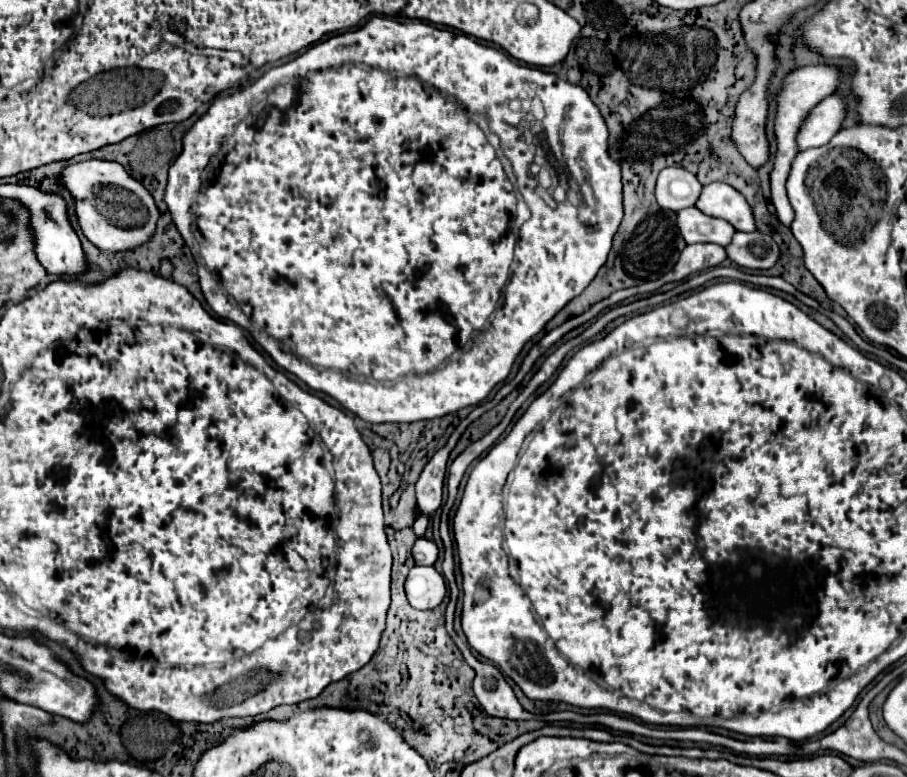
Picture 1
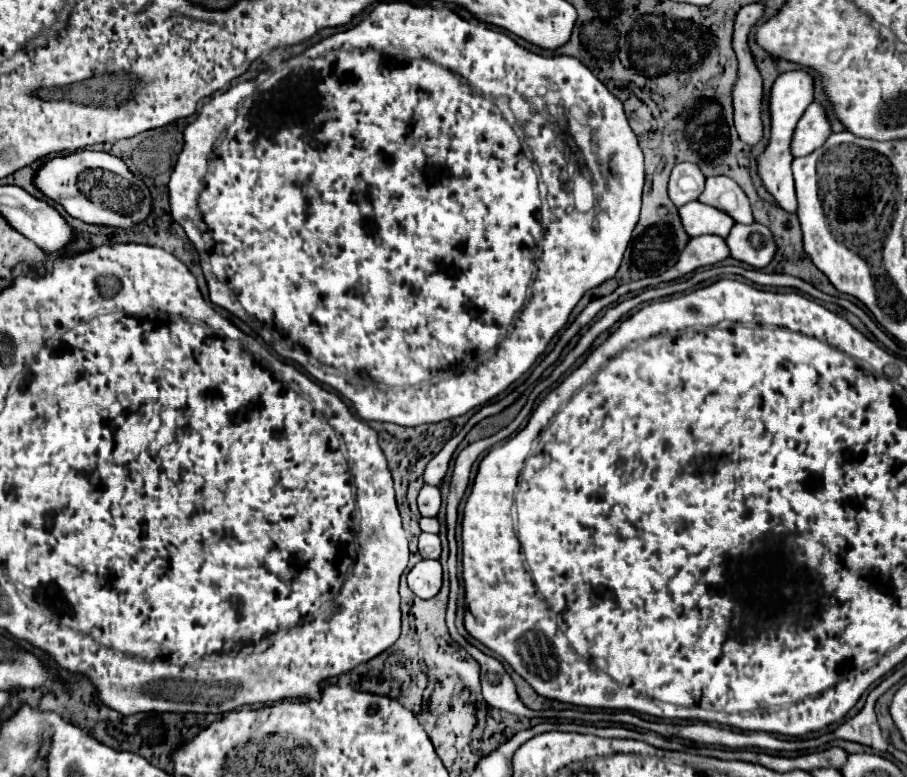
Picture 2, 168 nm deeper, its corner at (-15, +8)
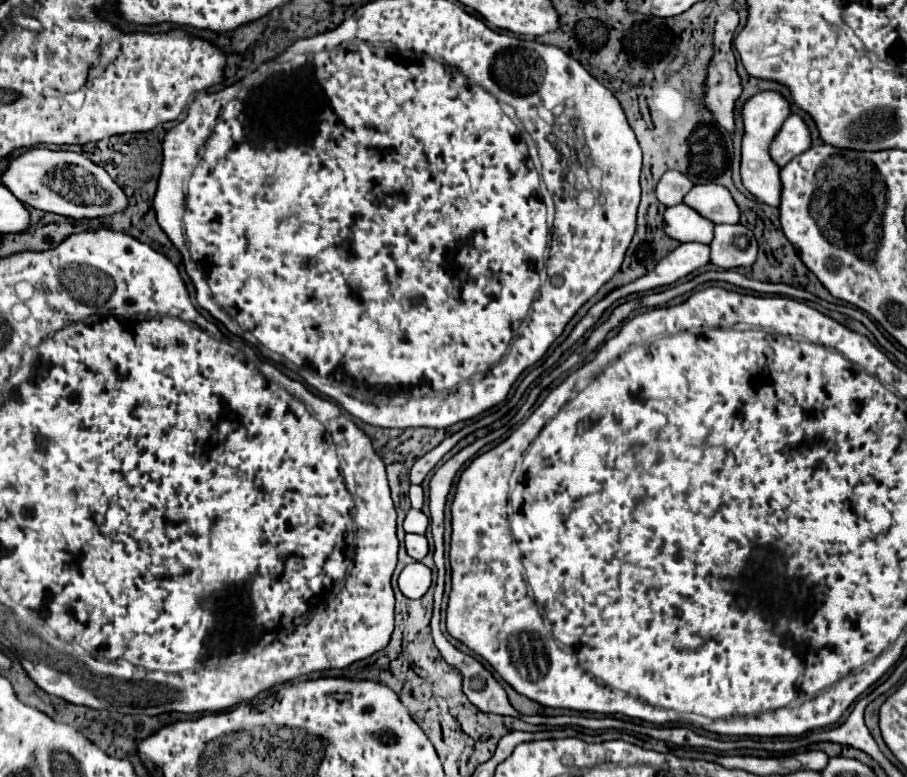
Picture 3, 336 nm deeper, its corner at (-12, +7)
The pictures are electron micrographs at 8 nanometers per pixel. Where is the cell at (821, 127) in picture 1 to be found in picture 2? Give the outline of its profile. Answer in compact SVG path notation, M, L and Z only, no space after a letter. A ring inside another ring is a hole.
M812 102L802 118L798 120L798 126L792 136L792 156L806 156L820 148L826 138L830 136L830 124L826 118L824 108L818 102Z

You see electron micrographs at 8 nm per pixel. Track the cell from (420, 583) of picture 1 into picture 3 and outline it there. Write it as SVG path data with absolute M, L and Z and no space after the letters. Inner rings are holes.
M423 563L407 565L399 575L399 589L409 599L421 599L431 587L431 569Z

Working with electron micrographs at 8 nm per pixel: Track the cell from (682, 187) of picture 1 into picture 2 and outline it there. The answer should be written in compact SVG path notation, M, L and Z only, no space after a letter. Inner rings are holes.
M682 162L676 164L670 176L670 184L668 184L668 196L676 206L684 206L692 200L698 200L698 196L704 190L704 174L700 172L700 168L696 168L696 164L690 162Z

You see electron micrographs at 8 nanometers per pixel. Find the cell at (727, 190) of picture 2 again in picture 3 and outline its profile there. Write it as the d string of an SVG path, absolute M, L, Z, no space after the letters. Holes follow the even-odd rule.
M717 183L695 185L683 199L685 205L697 209L703 217L715 223L739 223L739 207L733 201L729 189Z

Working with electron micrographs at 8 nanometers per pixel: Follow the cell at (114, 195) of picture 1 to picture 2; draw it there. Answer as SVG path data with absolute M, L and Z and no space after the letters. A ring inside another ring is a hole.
M78 150L68 156L56 156L38 168L32 182L44 196L62 204L72 218L88 224L132 228L146 220L152 210L152 196L144 182L138 180L120 158L106 152Z

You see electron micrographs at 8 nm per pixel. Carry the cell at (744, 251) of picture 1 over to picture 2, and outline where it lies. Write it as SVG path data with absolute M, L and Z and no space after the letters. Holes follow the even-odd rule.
M734 224L730 234L726 236L726 246L730 250L730 258L744 262L752 268L764 268L770 264L776 254L776 244L772 240L772 232L762 224Z

